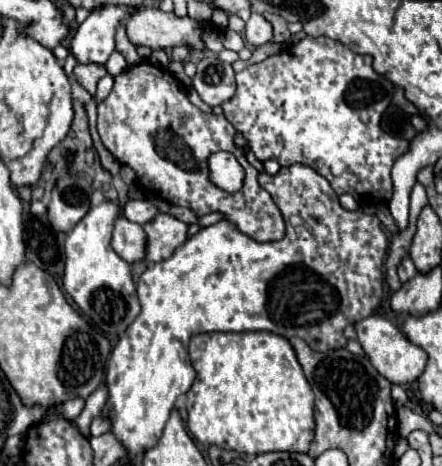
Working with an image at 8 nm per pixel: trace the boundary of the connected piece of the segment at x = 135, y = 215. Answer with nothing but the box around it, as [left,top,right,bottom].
[123,200,159,224]

